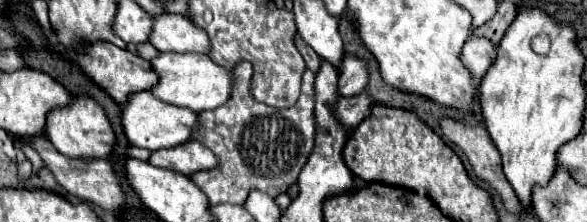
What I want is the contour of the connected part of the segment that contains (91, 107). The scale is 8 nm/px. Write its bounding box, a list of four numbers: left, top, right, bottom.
[45,95,115,157]

